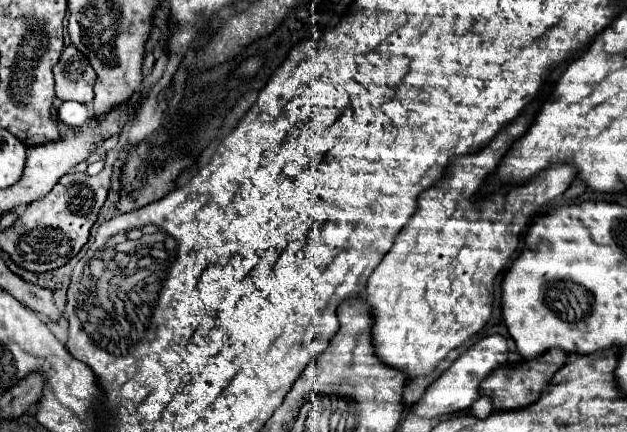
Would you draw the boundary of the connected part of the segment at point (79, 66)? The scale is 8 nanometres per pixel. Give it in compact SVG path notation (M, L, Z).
M67 46L53 68L55 72L55 96L59 100L75 100L89 104L93 102L95 72L91 70L87 58L79 54L73 46Z

